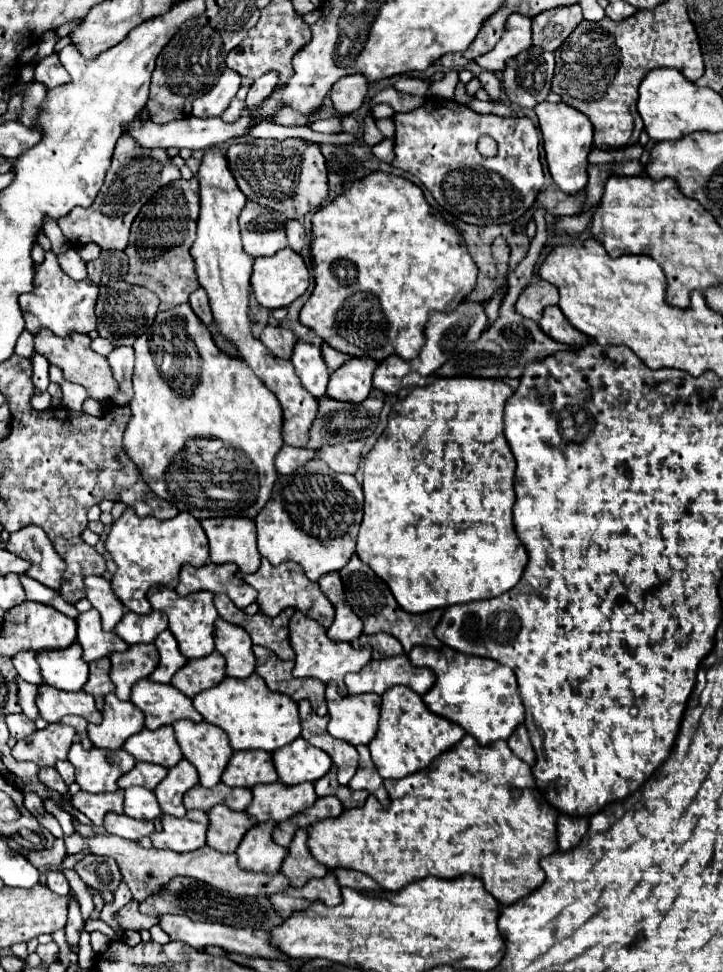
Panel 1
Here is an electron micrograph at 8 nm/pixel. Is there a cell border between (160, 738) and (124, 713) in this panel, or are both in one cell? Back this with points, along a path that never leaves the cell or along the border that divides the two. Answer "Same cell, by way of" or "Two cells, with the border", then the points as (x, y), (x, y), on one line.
Two cells, with the border (123, 748), (125, 741), (127, 741), (129, 737), (136, 735), (137, 733), (139, 733), (139, 731), (142, 731), (144, 728)

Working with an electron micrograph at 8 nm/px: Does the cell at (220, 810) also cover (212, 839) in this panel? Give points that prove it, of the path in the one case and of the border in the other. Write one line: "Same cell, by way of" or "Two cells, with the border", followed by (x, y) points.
Same cell, by way of (227, 819), (221, 839)

